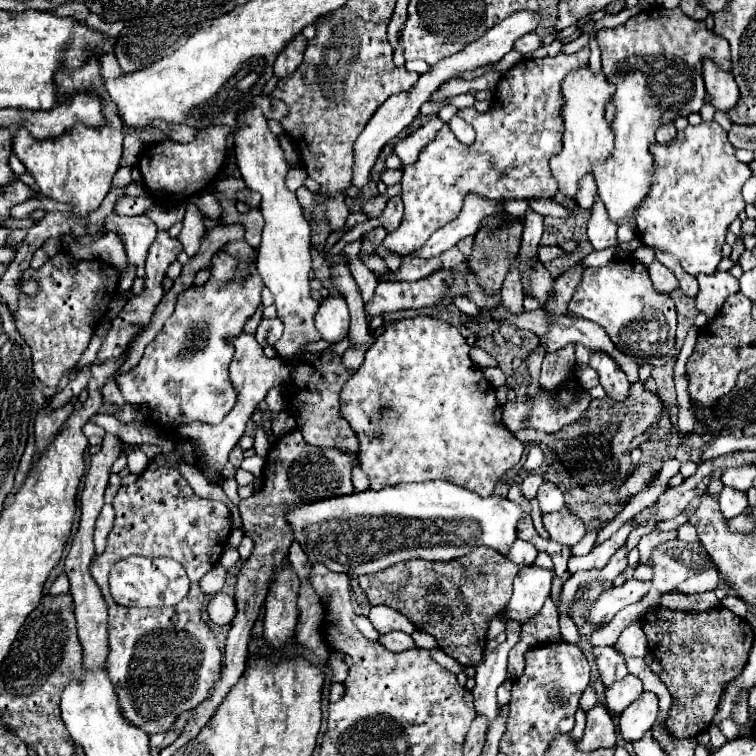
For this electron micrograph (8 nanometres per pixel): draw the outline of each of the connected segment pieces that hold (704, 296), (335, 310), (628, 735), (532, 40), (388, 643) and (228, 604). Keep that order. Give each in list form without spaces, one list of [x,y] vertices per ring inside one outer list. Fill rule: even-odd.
[[[714,272],[712,276],[698,276],[700,292],[696,296],[696,308],[708,316],[716,316],[724,300],[740,290],[738,280],[730,272]]]
[[[330,296],[326,300],[322,300],[316,316],[314,316],[314,324],[316,330],[320,332],[322,340],[336,344],[342,342],[348,336],[348,306],[344,304],[342,296]]]
[[[642,692],[624,714],[620,714],[620,734],[624,740],[640,740],[648,728],[652,728],[658,714],[658,696],[652,692]]]
[[[536,32],[524,34],[524,36],[514,44],[514,48],[516,48],[518,52],[522,52],[522,54],[530,54],[530,52],[538,50],[540,46],[542,46],[542,38],[540,38]]]
[[[392,632],[392,634],[380,636],[380,644],[384,644],[392,652],[404,652],[404,650],[416,648],[416,642],[412,640],[412,636],[402,634],[402,632]]]
[[[216,594],[208,602],[208,614],[214,624],[220,624],[220,626],[230,624],[232,618],[236,616],[236,600],[228,594]]]

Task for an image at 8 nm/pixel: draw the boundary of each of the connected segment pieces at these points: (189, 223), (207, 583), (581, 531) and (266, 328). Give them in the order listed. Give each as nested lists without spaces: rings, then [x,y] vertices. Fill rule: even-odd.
[[[186,202],[186,216],[184,216],[184,228],[178,236],[180,244],[184,244],[184,252],[188,256],[194,256],[200,248],[200,240],[206,232],[204,226],[204,214],[200,212],[200,208],[192,202]]]
[[[218,562],[206,576],[202,576],[202,592],[210,594],[210,596],[216,594],[216,592],[220,592],[222,586],[224,586],[226,574],[228,574],[228,568]]]
[[[568,512],[544,514],[544,528],[554,542],[560,542],[566,546],[578,544],[586,534],[584,522],[578,516],[568,514]]]
[[[262,318],[254,336],[256,336],[260,346],[268,346],[268,344],[272,346],[282,336],[282,322],[278,318],[272,318],[272,320]]]

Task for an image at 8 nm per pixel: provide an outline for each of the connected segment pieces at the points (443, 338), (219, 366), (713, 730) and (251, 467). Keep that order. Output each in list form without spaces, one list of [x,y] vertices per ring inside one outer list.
[[[430,316],[392,322],[368,348],[364,364],[340,392],[340,414],[358,436],[358,462],[372,490],[404,482],[446,480],[488,496],[498,480],[520,462],[524,442],[502,424],[496,390],[472,364],[468,352],[470,346],[456,326]]]
[[[218,252],[212,258],[208,282],[200,288],[190,286],[178,296],[174,314],[146,346],[140,364],[116,378],[124,400],[130,404],[146,404],[152,410],[152,420],[160,428],[170,430],[176,424],[194,420],[218,424],[236,402],[236,392],[228,378],[228,366],[234,356],[232,338],[242,332],[244,322],[260,306],[264,286],[254,266],[244,284],[234,282],[236,264],[236,258]]]
[[[711,726],[708,729],[708,732],[710,734],[710,743],[712,744],[711,753],[718,750],[727,742],[727,738],[722,734],[718,726]]]
[[[260,456],[246,458],[246,460],[242,462],[242,466],[240,466],[240,468],[244,468],[244,470],[252,472],[254,476],[260,476],[260,474],[262,474],[262,468],[264,468],[264,458],[260,458]]]

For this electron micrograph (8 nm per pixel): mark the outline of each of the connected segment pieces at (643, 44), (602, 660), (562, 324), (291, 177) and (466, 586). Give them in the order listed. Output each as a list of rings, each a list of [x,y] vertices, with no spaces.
[[[650,6],[642,10],[640,14],[632,16],[624,24],[616,28],[602,28],[596,34],[600,52],[602,52],[602,72],[610,84],[616,86],[616,92],[612,96],[612,104],[616,108],[616,116],[612,122],[612,132],[616,138],[614,152],[610,154],[610,160],[604,164],[594,164],[592,174],[598,184],[598,194],[606,206],[608,218],[614,224],[620,224],[628,214],[632,214],[642,200],[646,198],[650,186],[652,186],[652,176],[654,176],[654,158],[650,154],[650,144],[656,142],[654,134],[658,126],[662,124],[662,114],[664,110],[672,110],[674,106],[674,94],[676,94],[676,110],[678,116],[690,116],[692,112],[700,112],[704,106],[704,80],[702,80],[702,60],[712,60],[716,66],[724,70],[732,70],[732,60],[730,60],[730,46],[724,38],[716,36],[712,30],[706,28],[704,22],[692,20],[680,12],[680,8],[666,10],[662,6]]]
[[[610,646],[594,648],[594,654],[596,654],[596,664],[598,664],[598,670],[600,670],[600,678],[602,678],[604,686],[610,686],[614,682],[614,670],[626,670],[626,664],[624,664],[622,656]]]
[[[498,304],[492,312],[490,312],[490,316],[492,318],[502,318],[502,320],[508,320],[510,324],[514,324],[514,326],[518,326],[518,328],[524,328],[524,330],[530,330],[530,332],[534,332],[538,338],[540,338],[540,342],[544,344],[544,348],[546,348],[546,352],[556,352],[556,350],[560,350],[560,348],[564,348],[566,344],[570,344],[570,342],[580,342],[582,346],[586,346],[586,348],[604,348],[604,352],[608,352],[616,362],[618,362],[618,366],[626,372],[626,376],[628,376],[628,382],[638,382],[638,364],[636,364],[636,360],[634,358],[630,358],[630,356],[626,356],[626,354],[622,354],[620,350],[616,350],[616,346],[612,344],[612,340],[608,338],[608,334],[604,332],[604,328],[600,328],[596,322],[588,322],[588,320],[584,320],[584,318],[570,318],[570,316],[556,316],[556,314],[550,314],[548,310],[544,312],[542,308],[540,310],[536,310],[536,312],[522,312],[520,316],[508,316],[508,312],[504,312],[504,308],[502,308],[502,304]]]
[[[292,166],[292,168],[288,170],[288,180],[286,180],[286,184],[288,184],[288,188],[290,188],[292,192],[296,192],[296,190],[304,184],[306,178],[308,178],[308,172],[306,172],[302,166]]]
[[[478,546],[466,556],[450,562],[410,560],[376,574],[360,576],[360,588],[372,606],[390,606],[426,634],[438,640],[438,646],[462,666],[476,666],[486,648],[486,630],[490,620],[504,614],[512,596],[512,580],[522,570],[500,552]]]

